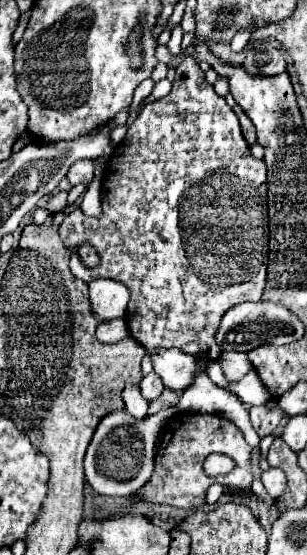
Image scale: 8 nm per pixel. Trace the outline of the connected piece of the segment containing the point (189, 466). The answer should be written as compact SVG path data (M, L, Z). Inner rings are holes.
M181 412L175 414L165 426L163 440L155 458L155 472L151 480L137 492L137 498L153 504L167 504L181 510L197 510L205 504L205 492L211 484L223 484L229 488L249 488L251 474L251 452L253 448L245 442L243 432L225 416ZM209 454L225 454L235 462L235 468L223 476L207 476L201 464Z

